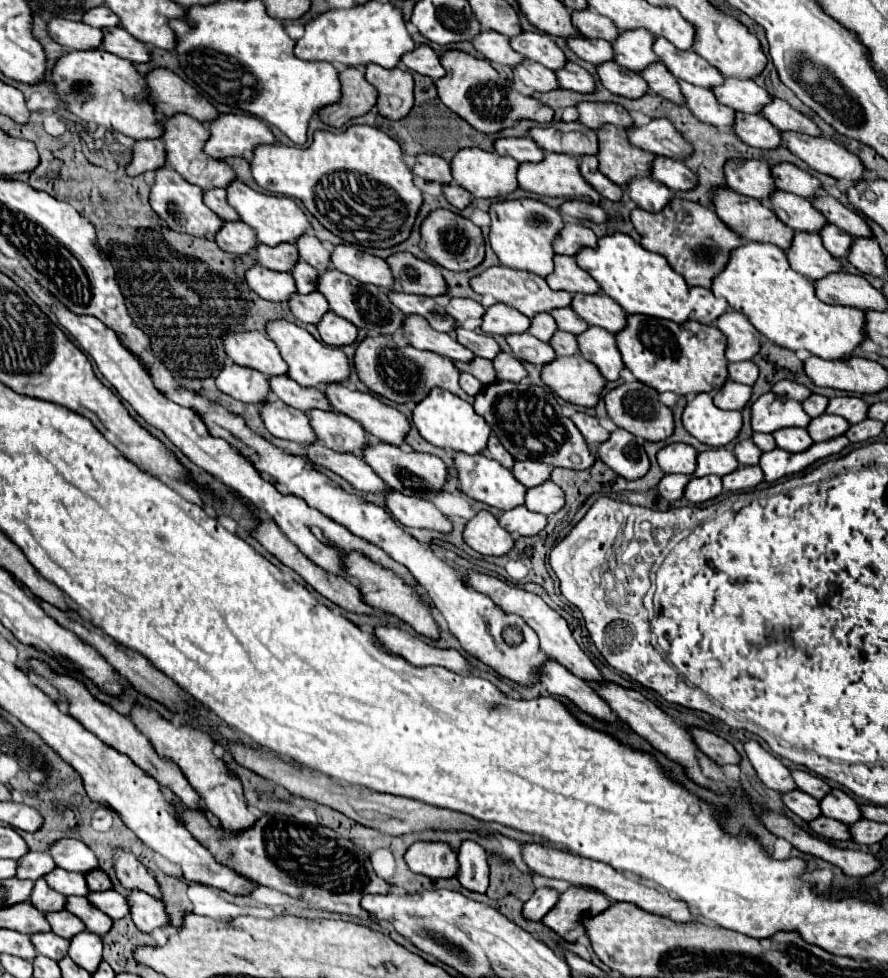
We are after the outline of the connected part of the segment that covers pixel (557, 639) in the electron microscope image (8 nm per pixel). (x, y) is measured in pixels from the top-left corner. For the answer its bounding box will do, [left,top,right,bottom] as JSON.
[466,569,604,681]

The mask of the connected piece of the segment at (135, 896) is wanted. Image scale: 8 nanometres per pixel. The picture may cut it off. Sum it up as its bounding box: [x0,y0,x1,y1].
[126,891,168,933]

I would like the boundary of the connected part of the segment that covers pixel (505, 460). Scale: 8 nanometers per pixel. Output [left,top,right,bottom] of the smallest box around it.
[486,433,514,469]

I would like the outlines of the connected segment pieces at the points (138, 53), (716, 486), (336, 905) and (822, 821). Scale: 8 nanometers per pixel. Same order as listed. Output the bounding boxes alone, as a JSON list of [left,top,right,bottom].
[[102,27,150,63],[684,475,722,503],[174,795,394,919],[810,815,850,841]]

